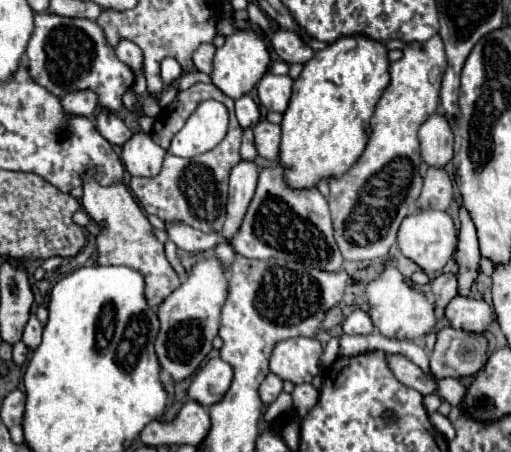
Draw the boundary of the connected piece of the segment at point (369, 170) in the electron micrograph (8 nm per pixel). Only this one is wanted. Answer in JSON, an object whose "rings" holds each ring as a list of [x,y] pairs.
{"rings":[[[438,35],[430,37],[424,43],[408,43],[402,49],[402,59],[390,63],[390,85],[382,93],[374,117],[370,121],[372,125],[372,135],[368,139],[368,145],[358,159],[358,163],[340,179],[330,179],[330,213],[334,221],[334,239],[348,261],[360,261],[360,259],[376,259],[384,257],[390,247],[396,241],[396,233],[400,229],[400,223],[404,217],[412,215],[418,211],[416,199],[422,189],[422,179],[420,179],[420,145],[418,145],[418,129],[440,107],[440,81],[446,71],[446,51],[444,43]]]}

